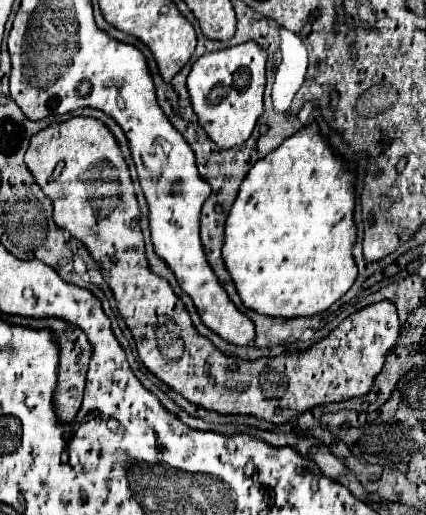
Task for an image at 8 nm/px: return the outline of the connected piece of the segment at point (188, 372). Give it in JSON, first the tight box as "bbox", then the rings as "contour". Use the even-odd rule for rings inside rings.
{"bbox":[26,117,400,423],"contour":[[[72,117],[64,123],[48,125],[46,129],[38,131],[28,145],[26,151],[26,167],[32,171],[34,179],[44,187],[46,195],[54,203],[54,221],[58,227],[66,229],[82,241],[90,255],[102,265],[104,279],[110,285],[116,303],[118,313],[126,321],[128,329],[132,331],[136,339],[138,357],[142,363],[166,385],[170,385],[174,391],[184,395],[188,401],[202,405],[206,409],[218,411],[218,413],[242,413],[242,415],[254,415],[272,423],[282,423],[280,409],[292,409],[296,413],[304,413],[306,409],[334,403],[334,401],[346,401],[350,397],[366,395],[370,391],[370,385],[374,377],[380,373],[384,365],[386,353],[396,345],[400,321],[396,315],[396,305],[392,301],[378,301],[374,305],[368,305],[350,317],[346,317],[332,333],[328,333],[324,339],[314,343],[312,347],[304,351],[286,351],[278,357],[260,357],[256,361],[244,361],[236,357],[224,355],[220,349],[212,345],[210,339],[202,337],[192,321],[186,305],[182,299],[172,291],[170,283],[156,275],[148,267],[146,251],[144,251],[144,239],[140,229],[130,229],[132,219],[138,217],[140,207],[136,201],[136,193],[132,187],[132,179],[128,173],[128,165],[122,157],[120,145],[116,137],[110,133],[110,129],[90,117]]]}

